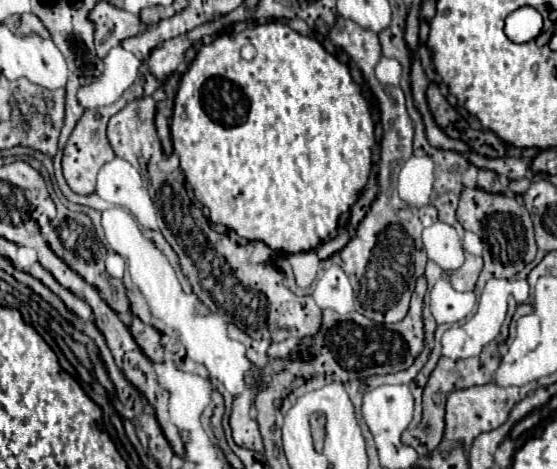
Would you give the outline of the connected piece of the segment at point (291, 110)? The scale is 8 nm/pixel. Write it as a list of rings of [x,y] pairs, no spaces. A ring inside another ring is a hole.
[[[281,20],[247,26],[243,32],[225,33],[214,39],[211,44],[203,44],[199,48],[187,72],[181,76],[179,90],[175,96],[175,106],[173,106],[173,116],[171,116],[171,138],[173,138],[175,154],[181,158],[181,170],[185,174],[185,180],[189,176],[189,184],[195,192],[195,198],[203,206],[209,208],[211,222],[223,224],[247,240],[261,240],[269,248],[283,250],[287,254],[315,250],[317,244],[327,240],[331,232],[337,230],[337,220],[341,212],[349,212],[349,208],[355,204],[359,192],[363,190],[369,178],[371,148],[375,144],[369,102],[365,100],[361,87],[353,82],[351,72],[345,64],[341,64],[333,54],[329,54],[315,38],[295,32],[289,24]],[[245,44],[253,44],[253,48],[257,50],[253,60],[241,58],[241,48]]]

